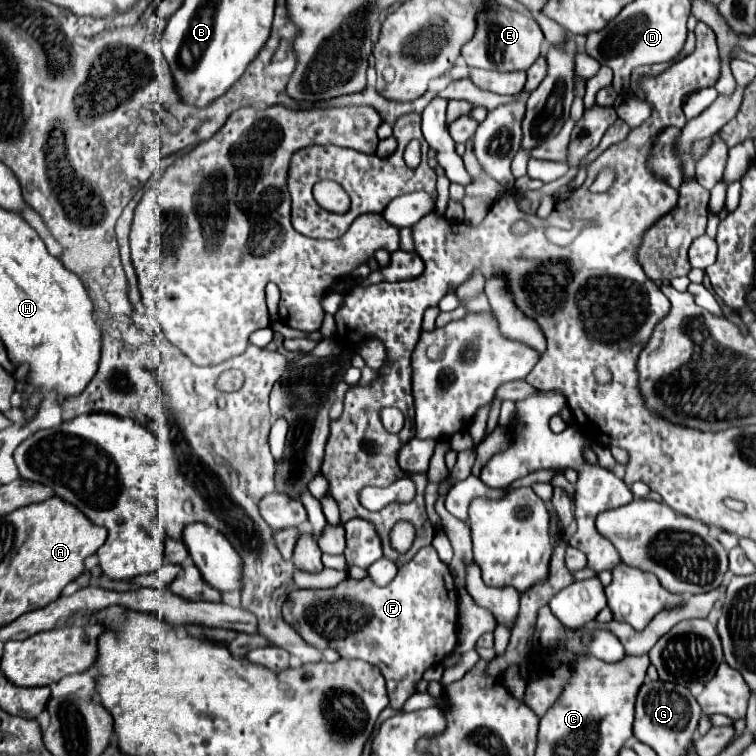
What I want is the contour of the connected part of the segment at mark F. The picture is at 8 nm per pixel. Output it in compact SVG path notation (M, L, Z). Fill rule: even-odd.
M434 547L420 549L412 561L398 569L396 577L386 587L376 587L368 577L362 581L346 579L334 589L298 589L284 603L284 619L312 643L316 649L334 649L344 659L362 659L376 665L386 683L390 695L390 707L402 709L404 701L416 691L414 683L422 679L422 673L440 663L458 645L456 621L458 621L458 595L454 579L446 563L438 561Z

